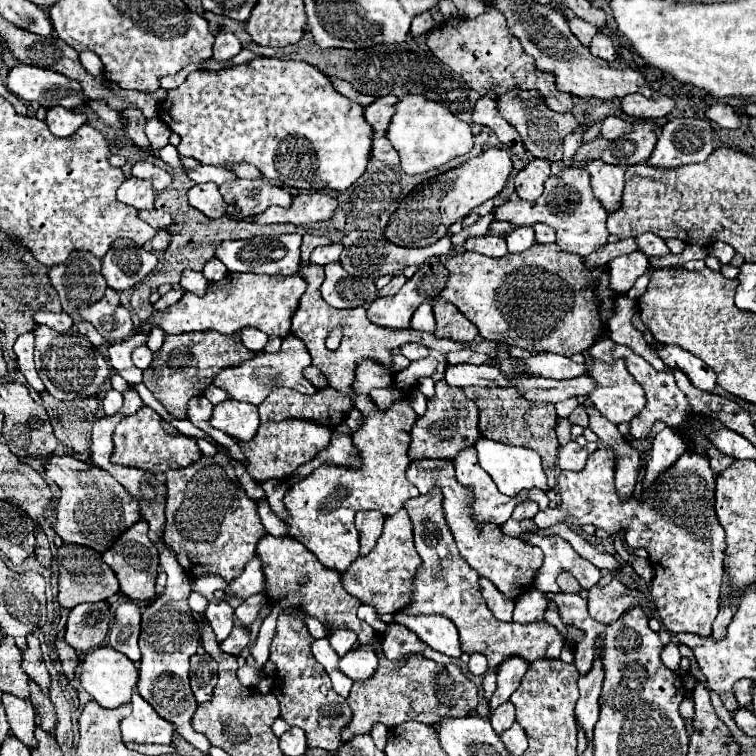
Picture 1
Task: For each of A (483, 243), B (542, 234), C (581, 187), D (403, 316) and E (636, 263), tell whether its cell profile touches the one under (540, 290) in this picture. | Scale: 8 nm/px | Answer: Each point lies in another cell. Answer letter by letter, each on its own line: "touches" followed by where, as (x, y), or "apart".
A: touches (486, 255)
B: touches (545, 243)
C: touches (568, 251)
D: touches (446, 278)
E: touches (609, 282)

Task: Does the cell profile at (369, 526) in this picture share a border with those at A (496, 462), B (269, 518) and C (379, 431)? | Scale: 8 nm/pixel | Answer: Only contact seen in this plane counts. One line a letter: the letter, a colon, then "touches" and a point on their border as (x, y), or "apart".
A: apart
B: apart
C: touches (356, 526)

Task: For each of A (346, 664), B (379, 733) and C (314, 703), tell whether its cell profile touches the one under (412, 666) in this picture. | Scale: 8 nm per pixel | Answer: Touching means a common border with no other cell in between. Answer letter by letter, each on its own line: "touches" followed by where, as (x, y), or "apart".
A: touches (374, 670)
B: touches (380, 723)
C: touches (348, 722)

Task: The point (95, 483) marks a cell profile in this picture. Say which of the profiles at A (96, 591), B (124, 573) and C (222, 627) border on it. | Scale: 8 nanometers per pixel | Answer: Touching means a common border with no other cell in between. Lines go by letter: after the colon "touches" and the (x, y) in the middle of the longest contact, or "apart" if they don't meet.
A: touches (85, 546)
B: touches (120, 535)
C: apart

